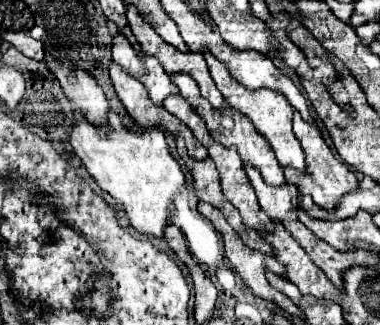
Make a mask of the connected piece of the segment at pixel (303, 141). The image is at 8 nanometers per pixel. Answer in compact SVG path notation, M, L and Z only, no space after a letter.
M294 112L294 136L300 140L300 146L304 150L304 156L306 156L306 166L308 166L308 172L296 172L294 168L284 168L284 176L286 176L286 182L298 186L298 190L302 194L310 194L314 204L318 204L320 208L332 212L334 210L334 204L342 198L344 192L350 192L350 190L356 190L358 188L358 178L354 172L348 170L348 166L328 148L328 144L324 142L320 130L302 120L300 112Z

